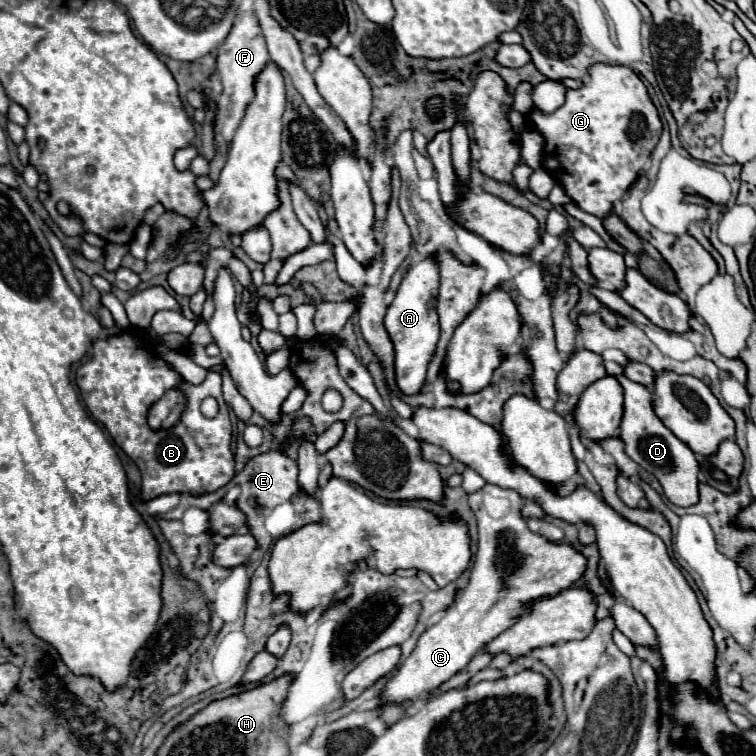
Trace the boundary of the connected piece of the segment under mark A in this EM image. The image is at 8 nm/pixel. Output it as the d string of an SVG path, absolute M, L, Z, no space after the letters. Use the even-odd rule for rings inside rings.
M428 256L406 272L384 316L384 328L394 344L396 384L402 394L418 394L422 390L426 368L428 362L432 360L432 350L436 350L436 342L440 336L440 326L436 326L436 310L432 310L432 306L436 306L436 286L438 286L436 262L432 256Z

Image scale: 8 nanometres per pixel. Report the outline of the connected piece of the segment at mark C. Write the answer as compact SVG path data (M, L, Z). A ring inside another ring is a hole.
M486 484L468 496L468 504L478 520L478 552L468 586L458 592L458 600L432 624L418 640L414 652L380 692L382 704L408 704L424 692L436 690L442 682L460 672L490 640L502 634L526 610L526 602L554 596L576 586L584 576L586 558L570 544L556 546L532 534L520 516L524 500L514 490Z

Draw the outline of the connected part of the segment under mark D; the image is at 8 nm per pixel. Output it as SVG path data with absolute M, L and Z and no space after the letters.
M616 376L624 390L624 416L620 422L620 440L626 446L626 454L642 466L646 472L658 478L664 488L666 498L676 506L692 506L698 502L698 460L684 442L680 442L662 422L652 414L652 396L650 390L638 382Z

